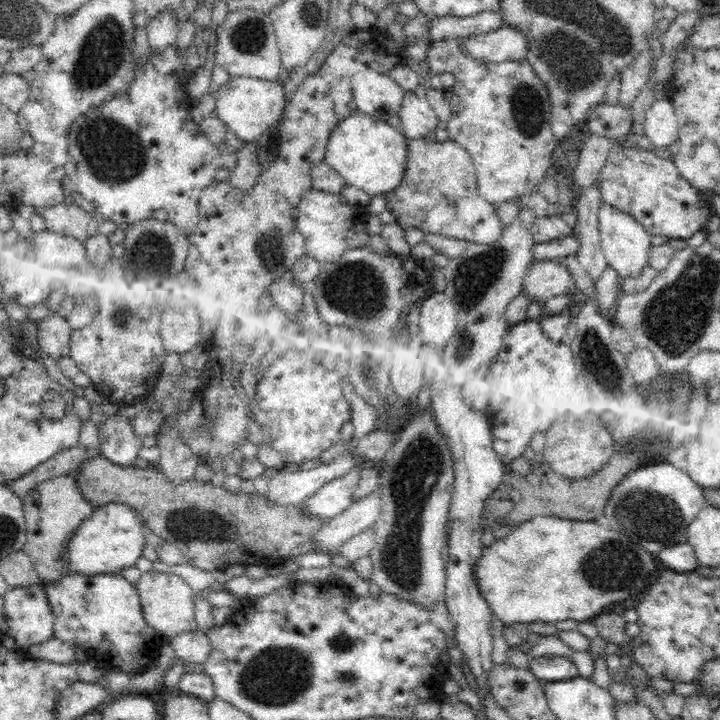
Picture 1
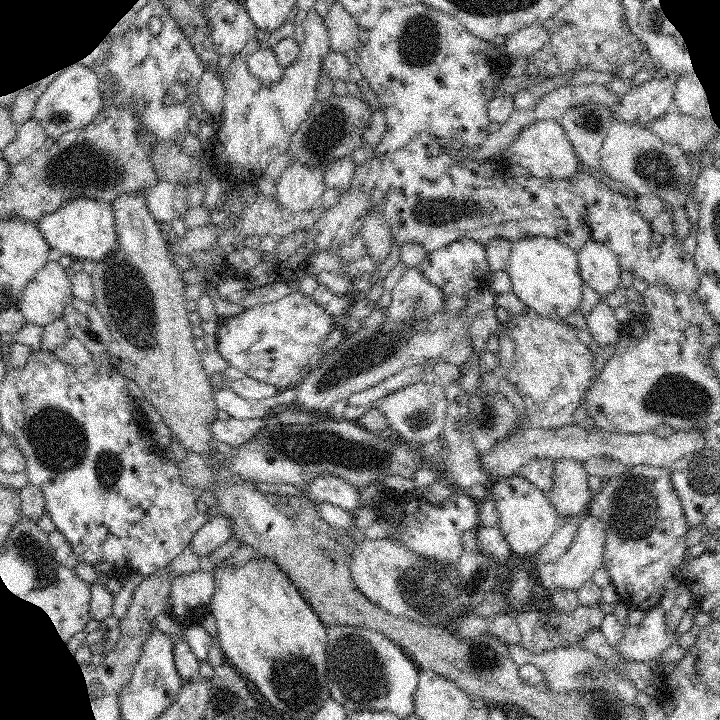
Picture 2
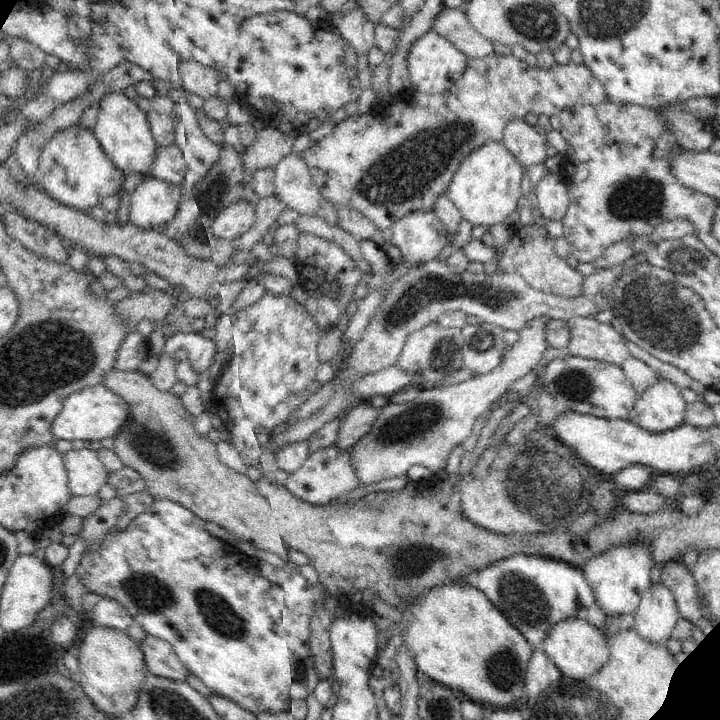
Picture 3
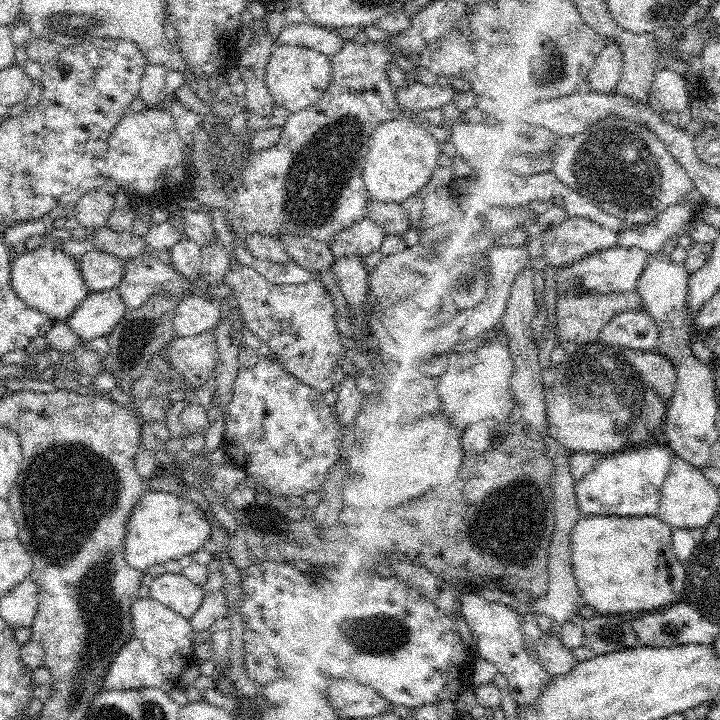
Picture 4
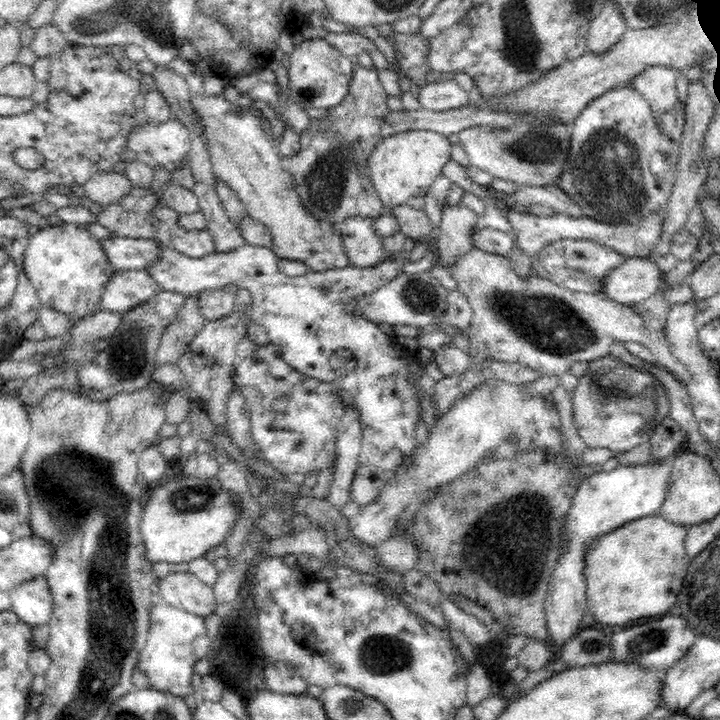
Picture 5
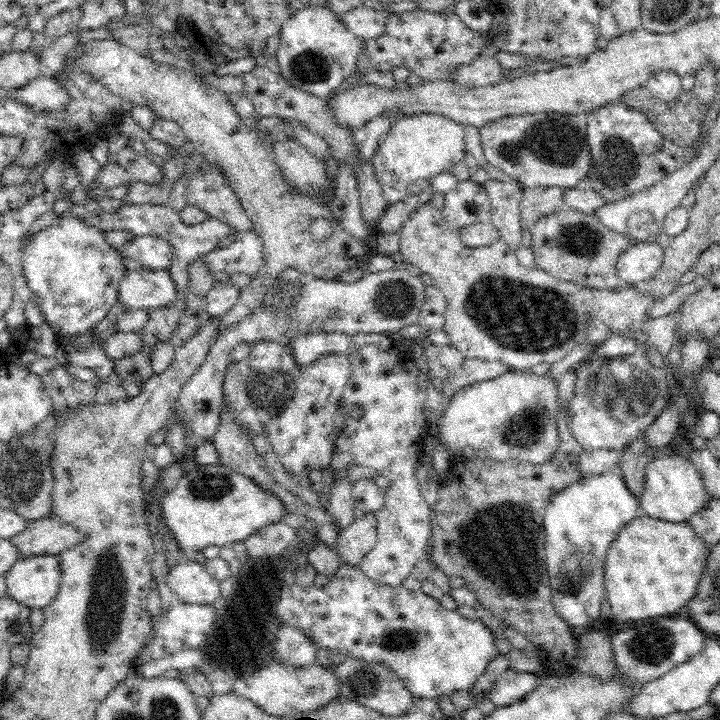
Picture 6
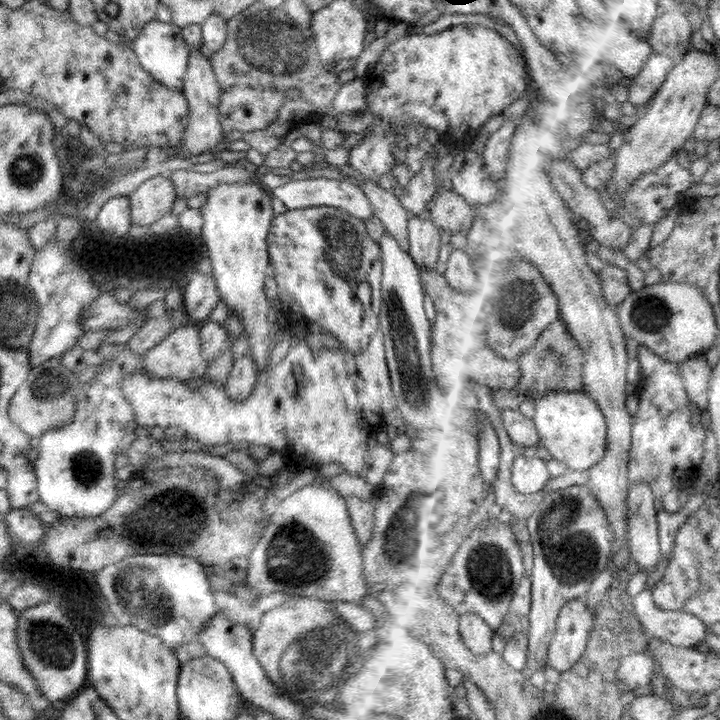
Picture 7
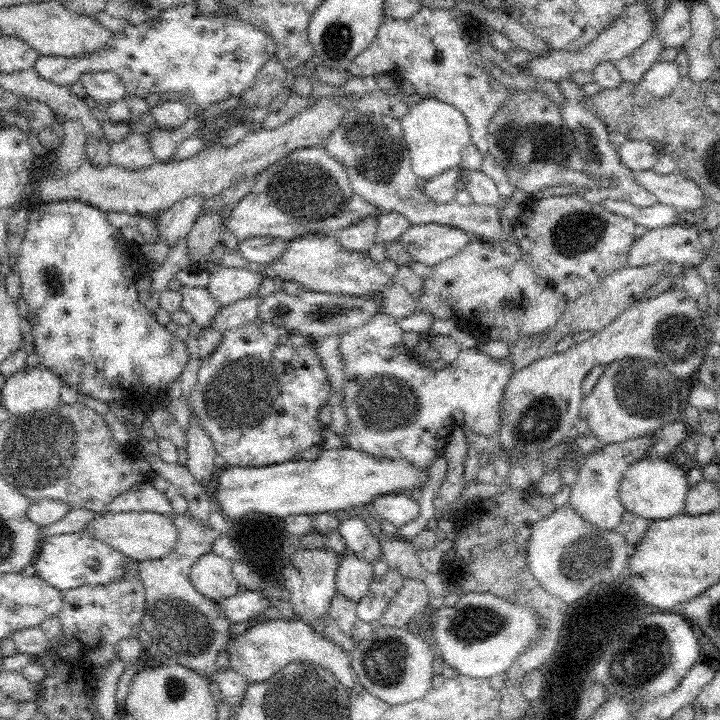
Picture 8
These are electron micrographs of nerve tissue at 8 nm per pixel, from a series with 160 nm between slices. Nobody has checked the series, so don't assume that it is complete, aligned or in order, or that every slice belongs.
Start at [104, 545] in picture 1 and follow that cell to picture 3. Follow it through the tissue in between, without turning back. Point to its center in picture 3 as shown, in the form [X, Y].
[94, 414]

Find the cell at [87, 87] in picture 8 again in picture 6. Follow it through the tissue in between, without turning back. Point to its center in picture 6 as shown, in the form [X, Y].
[48, 94]

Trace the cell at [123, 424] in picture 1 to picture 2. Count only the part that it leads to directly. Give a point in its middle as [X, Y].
[166, 202]

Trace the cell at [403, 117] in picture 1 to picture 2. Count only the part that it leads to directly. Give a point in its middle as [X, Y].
[604, 328]

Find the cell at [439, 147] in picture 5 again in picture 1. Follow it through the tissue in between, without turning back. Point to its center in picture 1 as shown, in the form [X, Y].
[369, 155]

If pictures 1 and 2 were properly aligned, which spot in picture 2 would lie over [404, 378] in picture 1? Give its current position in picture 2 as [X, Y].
[348, 398]

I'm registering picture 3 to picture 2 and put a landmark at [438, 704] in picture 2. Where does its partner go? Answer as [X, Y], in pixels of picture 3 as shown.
[612, 595]

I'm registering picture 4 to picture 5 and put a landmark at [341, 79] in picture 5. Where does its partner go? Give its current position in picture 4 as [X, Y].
[330, 71]

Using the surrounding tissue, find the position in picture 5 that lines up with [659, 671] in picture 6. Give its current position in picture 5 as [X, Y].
[643, 674]

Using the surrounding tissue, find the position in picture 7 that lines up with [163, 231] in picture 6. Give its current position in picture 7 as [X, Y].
[483, 172]

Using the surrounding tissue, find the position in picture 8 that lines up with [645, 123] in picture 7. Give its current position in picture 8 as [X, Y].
[113, 77]

